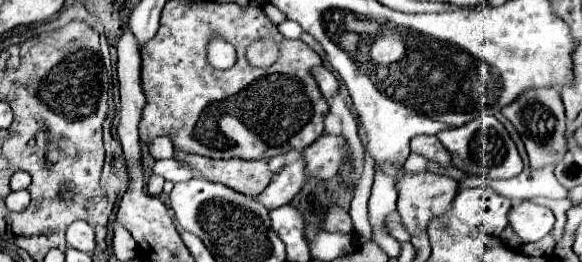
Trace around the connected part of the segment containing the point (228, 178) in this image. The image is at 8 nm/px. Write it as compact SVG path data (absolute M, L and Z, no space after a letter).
M177 151L177 157L199 169L207 181L223 183L233 191L239 191L249 197L257 197L271 183L273 177L265 159L209 159L201 155L187 155L183 151Z

